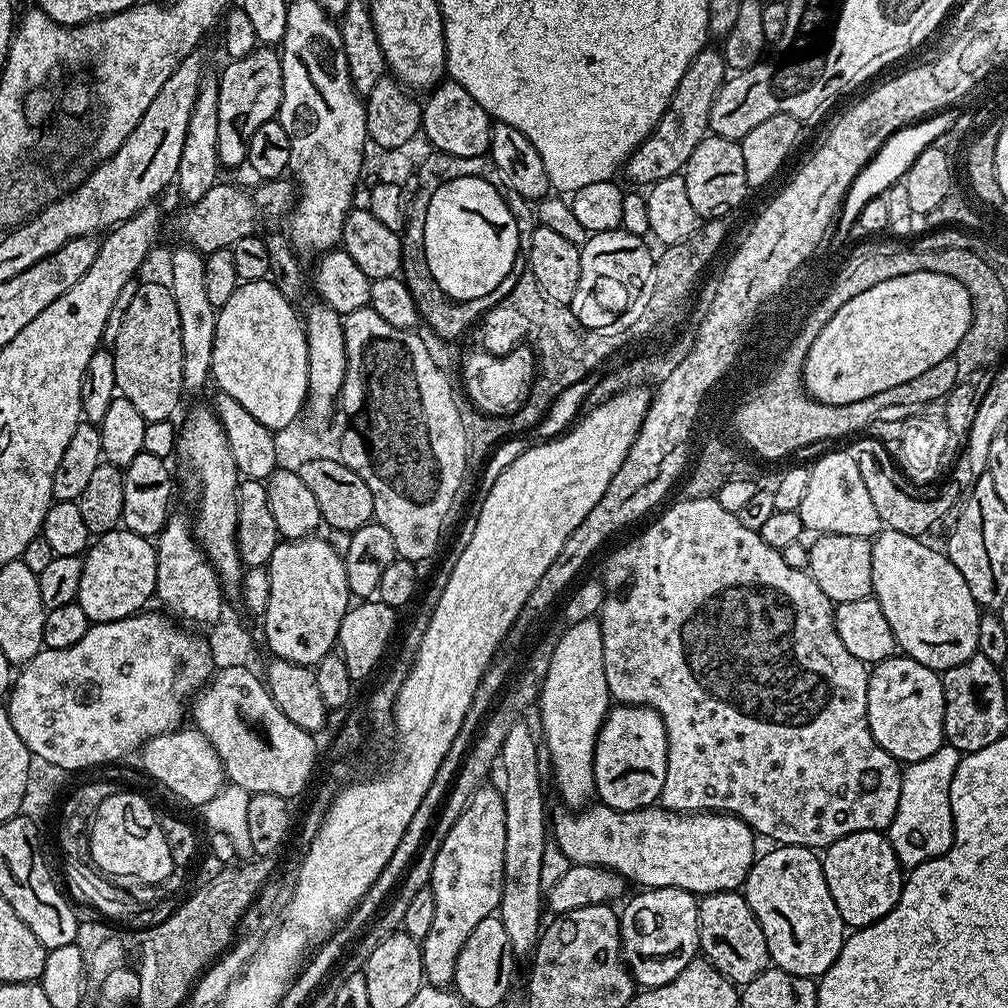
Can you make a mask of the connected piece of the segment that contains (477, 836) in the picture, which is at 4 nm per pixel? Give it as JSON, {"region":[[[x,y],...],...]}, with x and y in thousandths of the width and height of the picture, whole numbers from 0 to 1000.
{"region":[[[477,780],[468,789],[462,804],[446,819],[446,823],[437,833],[437,841],[433,844],[429,860],[429,894],[431,895],[431,916],[427,918],[427,927],[417,937],[421,970],[426,977],[443,981],[448,976],[450,962],[454,954],[454,946],[458,946],[458,938],[462,938],[462,931],[470,924],[470,919],[478,915],[478,911],[489,908],[496,900],[496,884],[500,874],[500,840],[502,839],[502,808],[500,792],[495,781]]]}

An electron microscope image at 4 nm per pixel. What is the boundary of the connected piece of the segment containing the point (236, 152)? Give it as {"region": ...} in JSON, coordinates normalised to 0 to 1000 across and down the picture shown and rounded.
{"region":[[[256,46],[244,58],[223,63],[222,72],[216,75],[216,153],[223,168],[243,162],[245,143],[252,129],[278,110],[280,101],[280,65],[278,53],[266,46]]]}

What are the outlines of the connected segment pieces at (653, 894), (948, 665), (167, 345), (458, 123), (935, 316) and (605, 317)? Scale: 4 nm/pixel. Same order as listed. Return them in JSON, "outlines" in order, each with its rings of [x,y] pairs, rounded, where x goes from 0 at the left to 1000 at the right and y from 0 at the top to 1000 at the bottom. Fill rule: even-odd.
{"outlines":[[[[644,881],[620,899],[615,911],[615,944],[636,981],[664,976],[694,943],[691,890],[676,881]]],[[[880,526],[874,527],[865,536],[867,562],[865,591],[875,601],[875,609],[879,609],[879,617],[883,617],[883,625],[889,634],[890,644],[907,657],[915,657],[915,661],[936,669],[969,648],[974,604],[969,599],[966,589],[962,589],[962,581],[958,581],[958,573],[950,569],[950,562],[946,562],[946,558],[942,558],[934,545],[932,548],[931,545],[916,540],[917,538],[916,535],[908,532]]],[[[166,281],[163,282],[143,282],[136,290],[132,289],[129,293],[129,304],[125,307],[125,315],[121,315],[121,327],[117,327],[117,335],[113,338],[110,346],[113,355],[113,371],[115,372],[115,384],[118,392],[124,393],[127,398],[141,411],[144,419],[148,417],[169,417],[176,411],[175,404],[179,401],[179,393],[184,392],[183,380],[181,379],[181,323],[177,319],[177,300],[173,300],[173,292]]],[[[447,77],[438,78],[424,92],[425,100],[420,100],[419,134],[434,151],[441,151],[454,157],[479,156],[488,146],[488,116],[462,93],[455,81]],[[426,94],[426,95],[425,95]]],[[[908,270],[879,276],[879,280],[871,280],[871,284],[855,288],[855,292],[847,292],[843,300],[821,314],[819,323],[815,323],[812,335],[808,335],[796,366],[798,388],[816,401],[842,401],[855,399],[855,395],[875,391],[875,387],[909,375],[923,363],[931,363],[931,359],[946,353],[954,333],[966,318],[964,303],[958,284],[934,270]]],[[[618,228],[588,230],[582,243],[575,247],[577,268],[573,276],[573,288],[569,288],[566,308],[582,325],[597,325],[613,316],[633,292],[644,275],[649,250],[643,247],[644,239]]]]}

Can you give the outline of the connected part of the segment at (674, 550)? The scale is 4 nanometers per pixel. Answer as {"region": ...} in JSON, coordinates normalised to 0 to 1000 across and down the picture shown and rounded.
{"region":[[[700,492],[688,493],[687,495],[675,494],[672,500],[665,501],[636,532],[631,532],[624,540],[617,541],[604,554],[603,561],[600,562],[599,567],[597,566],[597,576],[602,591],[599,593],[599,599],[595,602],[593,614],[595,624],[597,625],[597,649],[599,650],[601,681],[603,682],[604,691],[612,699],[637,698],[641,702],[648,702],[655,709],[657,716],[661,720],[661,728],[663,729],[663,759],[661,760],[661,776],[657,780],[657,788],[653,795],[654,801],[662,802],[664,806],[676,808],[686,808],[688,806],[717,806],[725,808],[739,813],[746,820],[746,824],[755,830],[763,829],[766,835],[769,835],[771,838],[787,837],[788,839],[796,839],[797,841],[807,843],[821,841],[827,835],[831,835],[831,831],[835,831],[839,827],[847,827],[855,823],[877,825],[884,819],[887,815],[887,808],[891,804],[895,762],[882,746],[875,744],[875,740],[869,738],[869,734],[865,731],[865,725],[861,723],[861,669],[863,663],[862,660],[856,659],[851,653],[847,653],[847,649],[843,649],[843,645],[839,645],[839,641],[835,641],[835,633],[831,633],[831,625],[829,624],[827,600],[824,595],[819,593],[819,589],[815,589],[815,585],[812,585],[812,577],[808,577],[801,566],[788,565],[784,562],[780,562],[780,554],[776,554],[773,544],[760,542],[760,538],[756,538],[753,527],[736,522],[731,509],[724,506],[716,506],[716,502],[709,494]]]}

